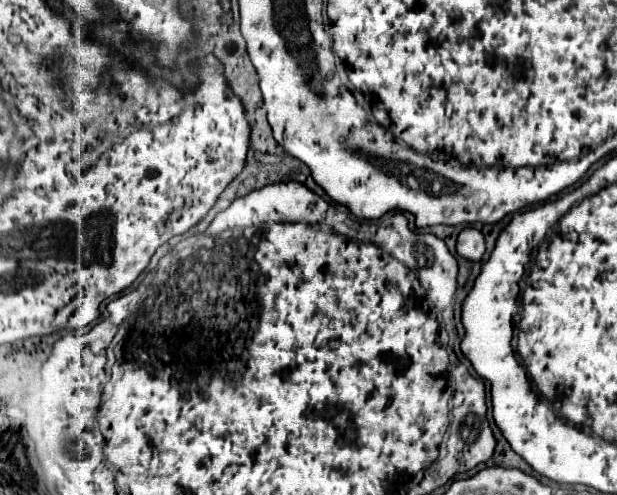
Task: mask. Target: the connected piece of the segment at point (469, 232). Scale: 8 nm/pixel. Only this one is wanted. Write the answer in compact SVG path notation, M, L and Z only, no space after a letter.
M474 227L462 229L460 235L458 235L456 249L458 249L458 255L462 255L462 257L466 257L470 261L480 261L484 251L486 251L484 235L478 229L474 229Z

